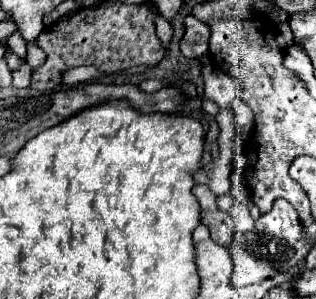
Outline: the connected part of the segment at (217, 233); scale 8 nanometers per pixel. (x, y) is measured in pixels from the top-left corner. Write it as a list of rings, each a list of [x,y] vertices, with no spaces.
[[[215,210],[215,212],[203,212],[203,224],[211,230],[211,240],[227,248],[229,240],[233,240],[235,234],[235,222],[229,214]]]

